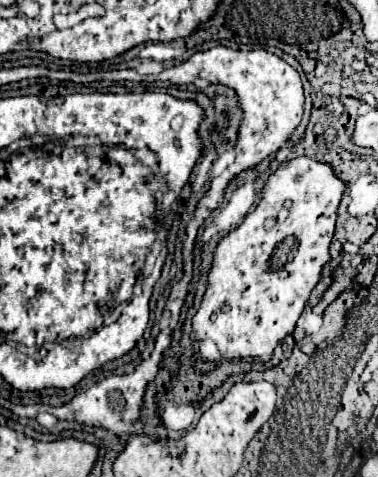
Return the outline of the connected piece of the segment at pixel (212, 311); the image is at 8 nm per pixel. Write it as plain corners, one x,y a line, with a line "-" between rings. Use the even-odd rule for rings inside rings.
307,155
295,157
291,161
283,161
277,167
277,171
273,171
267,177
265,187
261,191
261,201
257,203
257,207
251,213
247,213
247,217
243,219
243,223
237,229
233,229
231,233
221,237
221,241
215,247
213,265
207,275
207,291
201,299
201,305
199,305
191,325
193,325
195,341
201,343
205,339
211,339
217,343
219,359
205,359
199,353
193,355
195,369
199,373
207,373
207,371
215,369
219,363
235,361
235,359
265,365
267,361
271,361
275,347
287,335
293,333
297,319
301,317
301,313
309,301
311,291
321,281
323,267
331,261
329,245
335,235
337,209
343,199
345,187
347,187
347,183
335,175
335,171
329,163
315,161
-
289,235
295,235
299,239
299,249
297,249
295,259
281,269
281,275
277,275
277,271
267,271
267,261
269,261
275,245

